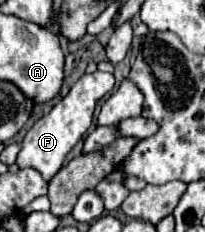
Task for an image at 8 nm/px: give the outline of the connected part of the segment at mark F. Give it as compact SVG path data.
M95 71L91 75L83 75L71 87L71 91L47 115L43 115L27 131L27 135L23 139L23 149L19 151L19 157L17 157L17 165L21 169L33 167L33 169L37 169L43 175L45 181L49 181L61 169L67 153L79 143L79 139L91 127L91 123L93 123L93 111L97 107L97 101L101 97L105 97L113 87L115 87L115 77L111 73Z

